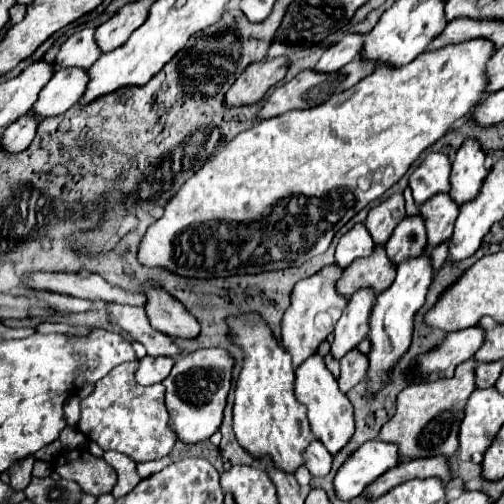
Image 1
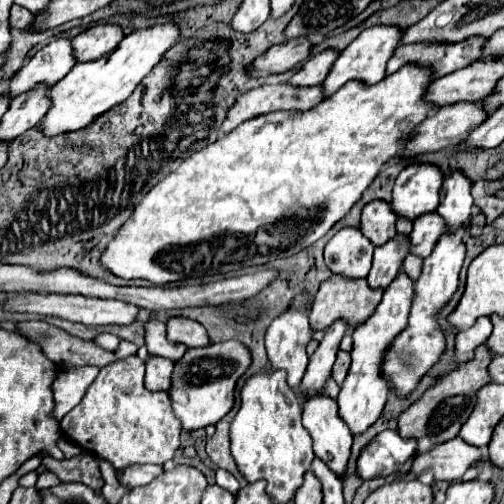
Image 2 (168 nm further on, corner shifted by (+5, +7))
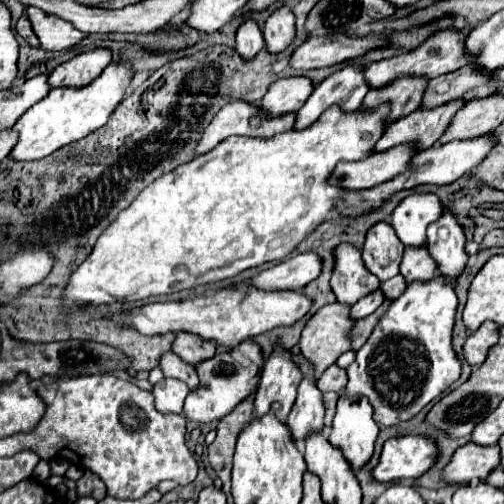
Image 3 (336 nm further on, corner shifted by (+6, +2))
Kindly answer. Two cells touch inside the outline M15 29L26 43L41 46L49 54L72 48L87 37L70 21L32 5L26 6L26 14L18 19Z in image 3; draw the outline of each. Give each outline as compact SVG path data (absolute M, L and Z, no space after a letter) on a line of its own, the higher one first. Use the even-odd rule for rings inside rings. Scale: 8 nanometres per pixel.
M26 6L26 16L39 39L42 49L49 54L72 48L87 37L86 33L76 29L70 21L66 21L36 6Z
M25 14L21 15L16 23L15 29L18 32L18 35L21 35L24 40L26 40L26 43L29 43L32 46L40 46L39 39L32 29L32 24L30 24L28 16Z

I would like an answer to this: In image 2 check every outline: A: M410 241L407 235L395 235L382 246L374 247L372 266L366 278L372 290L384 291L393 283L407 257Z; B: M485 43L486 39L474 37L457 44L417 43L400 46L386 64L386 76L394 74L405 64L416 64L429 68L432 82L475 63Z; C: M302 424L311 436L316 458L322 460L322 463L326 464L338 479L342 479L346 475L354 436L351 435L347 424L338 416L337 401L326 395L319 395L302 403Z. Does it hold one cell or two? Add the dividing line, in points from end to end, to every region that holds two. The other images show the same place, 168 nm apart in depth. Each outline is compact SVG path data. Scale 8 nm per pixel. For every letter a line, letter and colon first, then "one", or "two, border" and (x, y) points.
A: one
B: one
C: one

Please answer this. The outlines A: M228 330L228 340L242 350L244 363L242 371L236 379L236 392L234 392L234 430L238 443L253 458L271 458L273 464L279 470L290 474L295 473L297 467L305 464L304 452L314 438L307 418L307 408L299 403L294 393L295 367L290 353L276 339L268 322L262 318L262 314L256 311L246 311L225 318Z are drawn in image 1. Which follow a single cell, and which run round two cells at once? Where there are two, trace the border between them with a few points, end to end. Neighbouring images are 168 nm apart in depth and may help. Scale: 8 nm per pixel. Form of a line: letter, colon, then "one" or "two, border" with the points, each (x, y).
A: one

